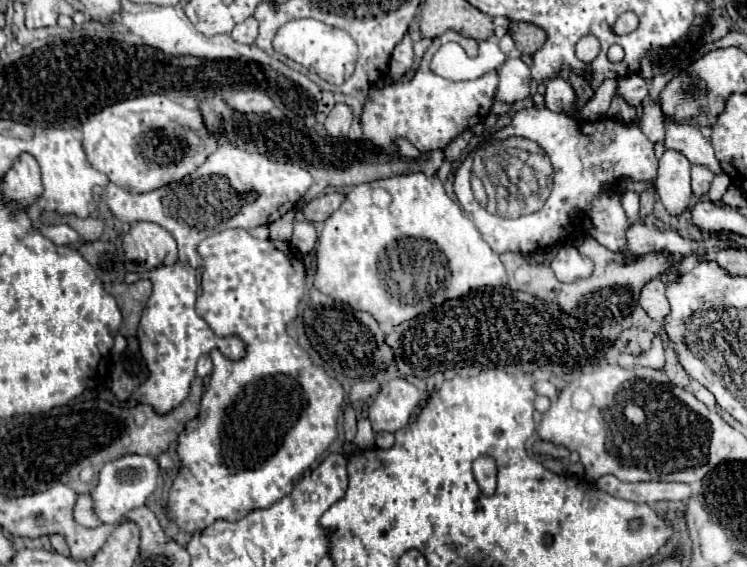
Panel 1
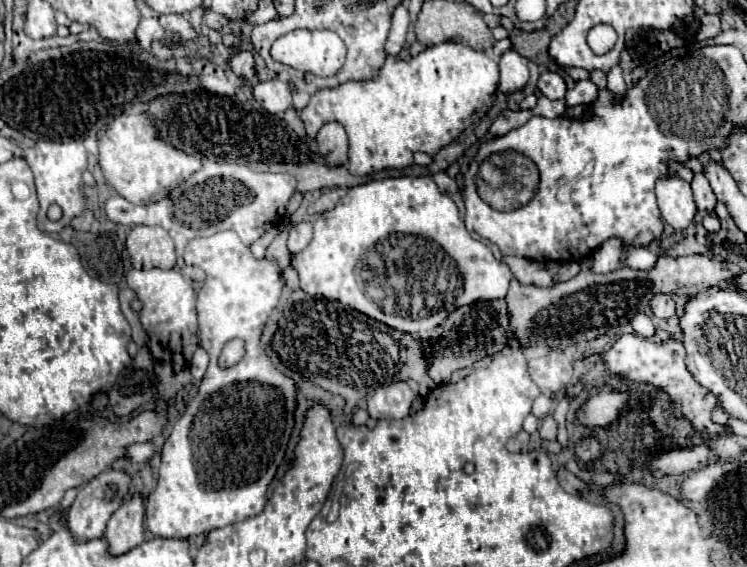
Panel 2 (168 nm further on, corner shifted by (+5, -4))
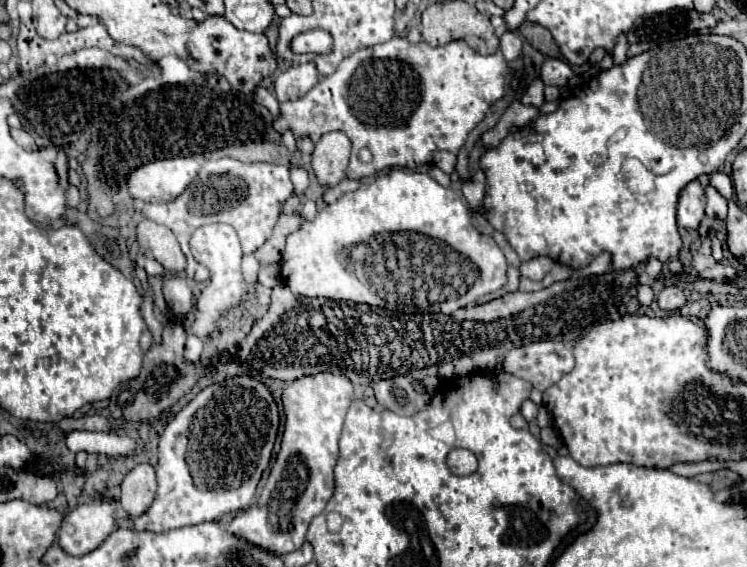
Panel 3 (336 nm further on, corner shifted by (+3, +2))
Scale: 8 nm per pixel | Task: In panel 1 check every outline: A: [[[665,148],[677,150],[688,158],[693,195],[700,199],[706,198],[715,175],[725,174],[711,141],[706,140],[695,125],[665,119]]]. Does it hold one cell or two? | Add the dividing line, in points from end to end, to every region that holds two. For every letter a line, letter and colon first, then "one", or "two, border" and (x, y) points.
A: two, border (691, 165), (703, 164), (714, 175)

